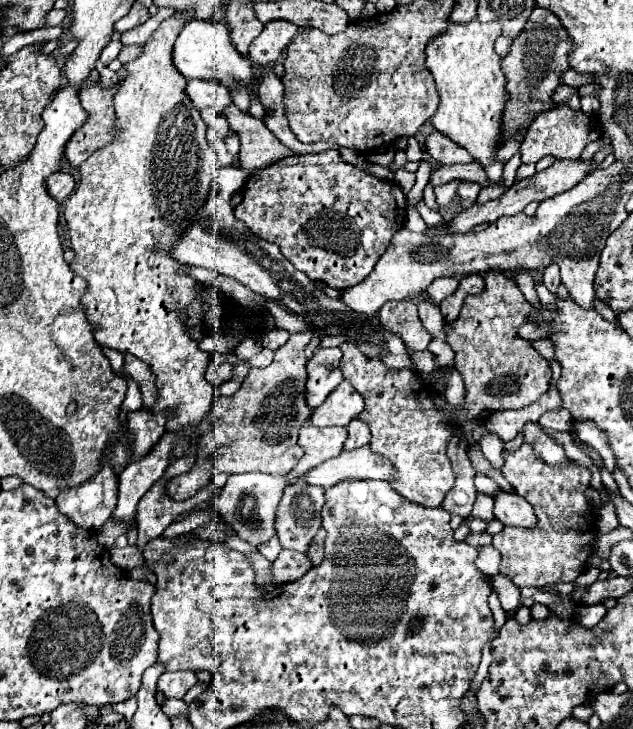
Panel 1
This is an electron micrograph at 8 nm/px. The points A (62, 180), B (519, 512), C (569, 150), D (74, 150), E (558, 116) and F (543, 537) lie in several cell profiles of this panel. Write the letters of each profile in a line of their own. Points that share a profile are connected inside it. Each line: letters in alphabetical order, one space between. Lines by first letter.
A
B
C E
D
F

